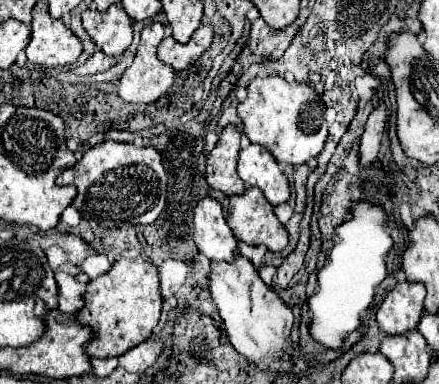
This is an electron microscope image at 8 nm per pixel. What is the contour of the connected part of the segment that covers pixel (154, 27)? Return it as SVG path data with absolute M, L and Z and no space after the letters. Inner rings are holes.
M153 22L153 24L147 24L141 32L141 42L139 42L139 48L137 48L137 54L133 58L133 64L123 72L123 76L119 78L119 84L117 84L117 94L125 100L125 102L135 102L135 104L149 104L149 102L155 102L159 100L173 84L175 80L175 72L171 66L165 66L157 56L155 56L155 50L159 46L159 42L163 40L163 34L165 32L165 26L159 24L159 22Z

